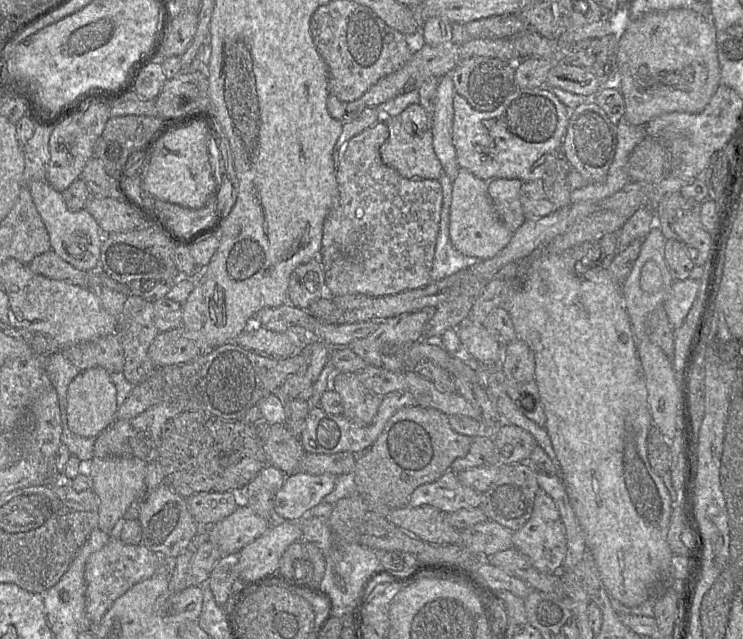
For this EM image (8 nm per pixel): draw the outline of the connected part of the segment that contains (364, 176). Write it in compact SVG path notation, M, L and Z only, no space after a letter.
M384 120L365 129L344 143L336 168L338 199L324 224L320 261L325 272L327 295L363 294L370 297L393 296L427 286L433 264L442 208L442 187L438 179L409 180L385 165L379 149L389 137Z

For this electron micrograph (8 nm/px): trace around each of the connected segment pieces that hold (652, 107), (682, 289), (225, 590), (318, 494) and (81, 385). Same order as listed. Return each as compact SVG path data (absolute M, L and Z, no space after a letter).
M691 9L649 12L628 24L618 42L616 65L619 91L625 101L623 120L632 125L647 125L656 117L671 113L699 113L710 102L721 85L721 69L717 54L717 30L713 19Z
M700 280L674 281L664 309L673 329L681 327L693 306L700 288Z
M239 552L221 556L207 580L214 599L219 606L223 606L230 597L232 586L238 578L238 561Z
M296 472L287 475L285 483L274 499L275 519L301 521L332 492L337 478L338 476L329 473L311 475Z
M104 368L83 370L70 382L67 390L66 418L67 427L73 434L95 439L114 422L118 409L116 388L110 373Z

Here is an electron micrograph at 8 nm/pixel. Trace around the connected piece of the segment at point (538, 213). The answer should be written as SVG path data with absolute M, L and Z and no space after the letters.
M542 179L523 182L520 202L526 219L542 218L557 210L544 191Z

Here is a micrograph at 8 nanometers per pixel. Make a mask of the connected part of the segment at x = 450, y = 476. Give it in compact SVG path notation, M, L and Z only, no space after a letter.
M451 469L438 480L416 488L410 495L408 506L432 506L445 513L480 506L482 493L463 485Z

